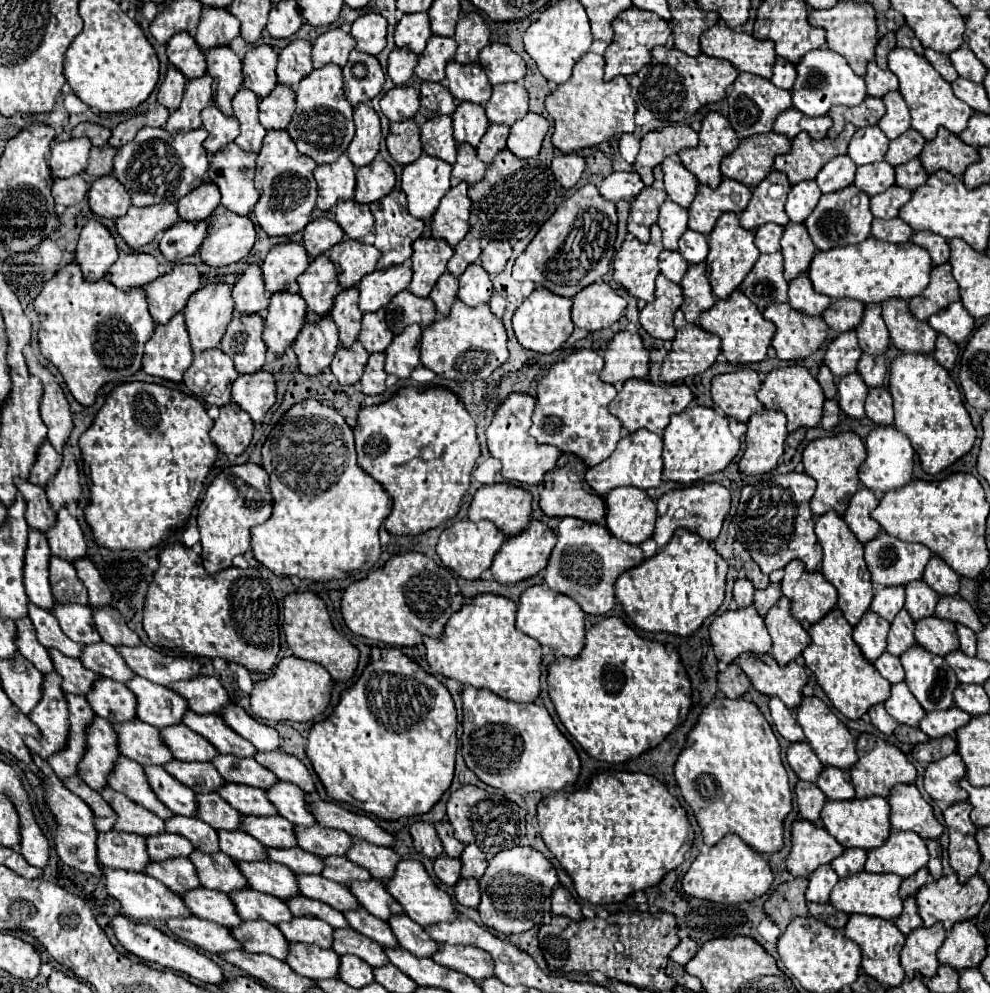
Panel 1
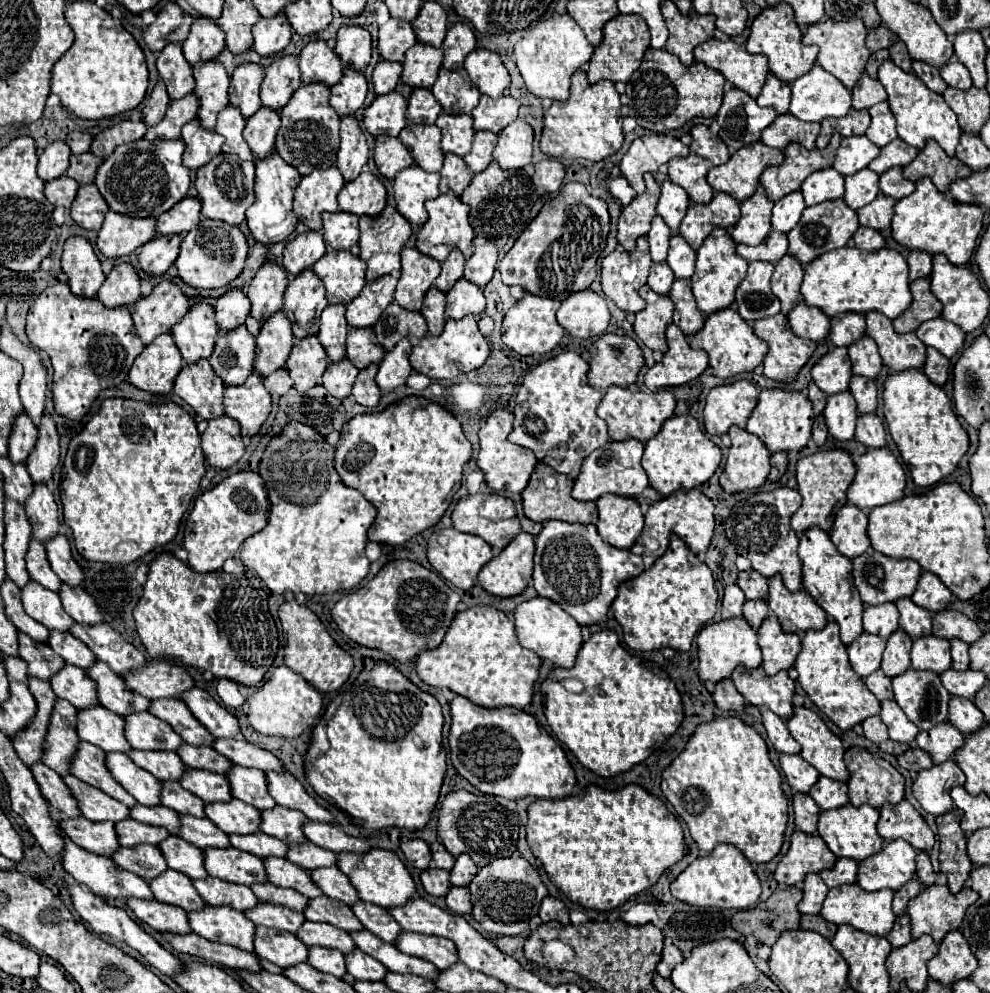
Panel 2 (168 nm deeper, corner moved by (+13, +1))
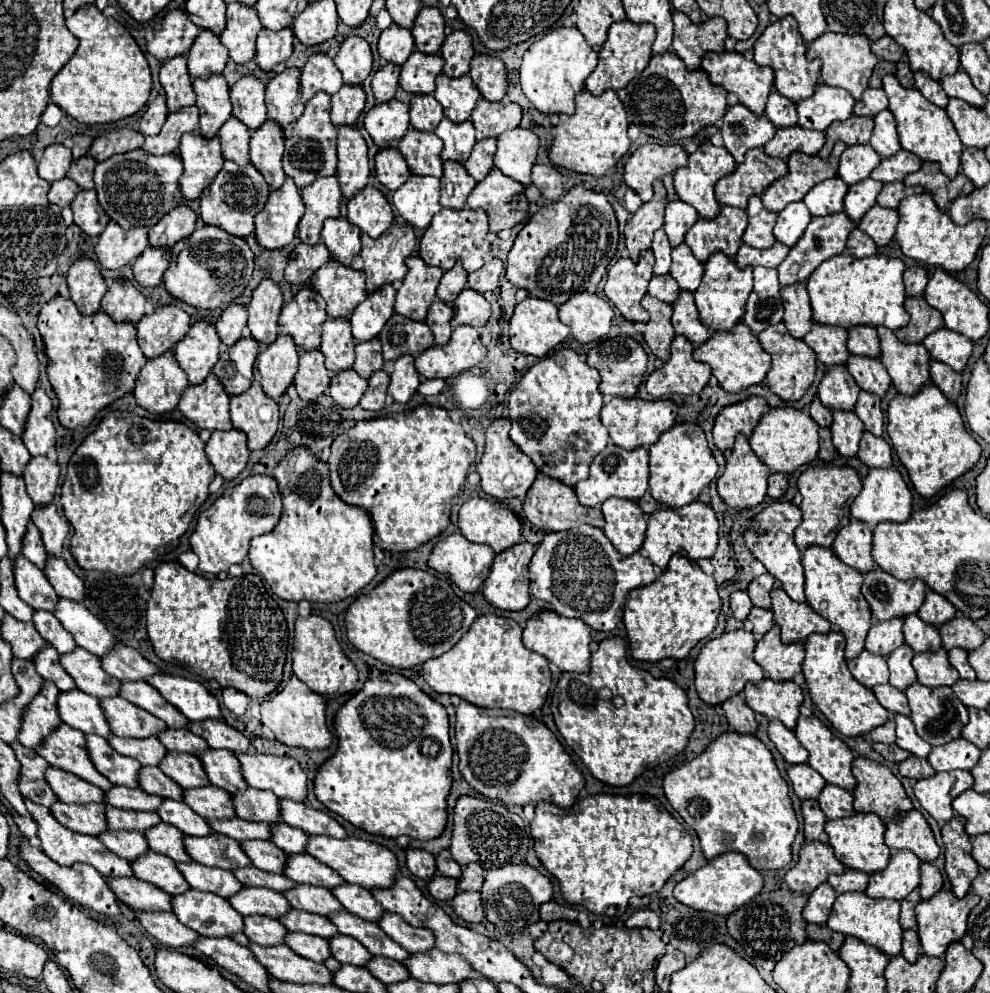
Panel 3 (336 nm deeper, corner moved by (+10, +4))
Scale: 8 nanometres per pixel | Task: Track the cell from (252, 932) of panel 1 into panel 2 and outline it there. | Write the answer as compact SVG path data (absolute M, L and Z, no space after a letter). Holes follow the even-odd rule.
M207 904L201 912L189 914L189 924L193 924L199 936L211 942L237 946L245 952L253 952L255 948L255 924L233 908L213 908Z

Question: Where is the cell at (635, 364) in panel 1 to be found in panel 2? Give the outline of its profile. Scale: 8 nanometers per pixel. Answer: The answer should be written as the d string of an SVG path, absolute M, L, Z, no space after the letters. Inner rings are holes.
M607 332L595 344L589 358L589 384L605 392L611 384L627 388L637 380L643 354L637 342L625 334Z

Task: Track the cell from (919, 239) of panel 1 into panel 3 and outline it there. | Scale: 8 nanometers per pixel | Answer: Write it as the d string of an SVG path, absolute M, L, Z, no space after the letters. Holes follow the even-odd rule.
M910 267L904 273L904 285L906 285L906 295L908 297L918 297L924 295L924 287L928 283L928 275L924 267Z

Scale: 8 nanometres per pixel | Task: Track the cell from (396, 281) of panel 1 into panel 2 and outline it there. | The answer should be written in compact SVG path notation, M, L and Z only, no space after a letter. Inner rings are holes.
M391 274L381 276L373 282L367 282L361 290L361 296L355 296L347 304L347 322L353 328L367 328L375 326L377 318L385 310L389 302L393 302L393 292L397 286L397 278Z

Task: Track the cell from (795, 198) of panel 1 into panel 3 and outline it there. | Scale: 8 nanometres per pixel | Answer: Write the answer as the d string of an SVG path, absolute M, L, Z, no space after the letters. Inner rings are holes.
M802 201L788 205L784 211L778 213L778 221L774 227L776 241L784 243L786 247L796 245L804 235L804 229L808 227L810 219L812 215L808 213L808 207Z

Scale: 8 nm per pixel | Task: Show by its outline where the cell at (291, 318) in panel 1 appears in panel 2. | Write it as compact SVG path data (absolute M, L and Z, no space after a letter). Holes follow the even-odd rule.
M275 312L263 322L255 346L255 368L261 376L269 376L285 366L293 340L295 336L285 312Z

